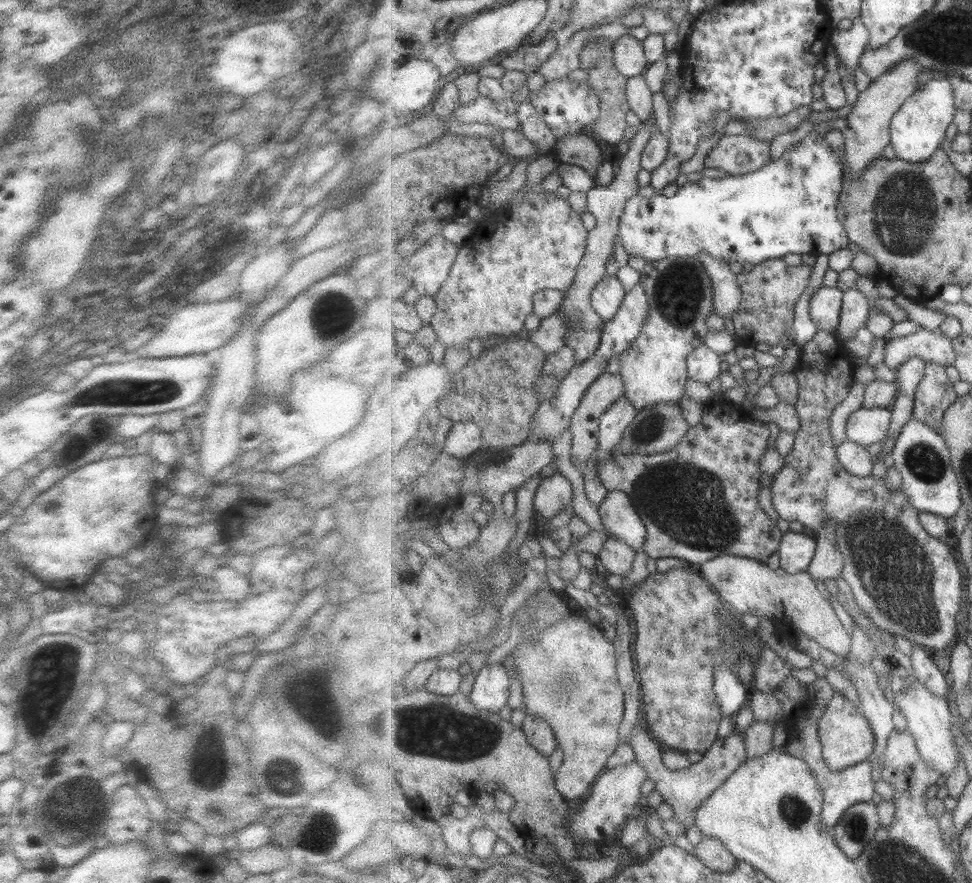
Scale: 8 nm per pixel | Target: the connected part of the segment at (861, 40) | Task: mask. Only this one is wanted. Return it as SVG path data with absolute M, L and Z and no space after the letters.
M859 17L853 20L851 28L835 29L831 37L831 44L838 52L838 56L846 64L849 73L855 76L855 71L860 68L862 54L870 44L869 29Z

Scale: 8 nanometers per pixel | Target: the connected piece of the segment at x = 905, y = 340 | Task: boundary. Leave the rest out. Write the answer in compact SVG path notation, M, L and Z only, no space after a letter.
M921 328L913 334L909 334L909 336L890 340L886 342L886 349L884 351L884 359L882 362L895 374L900 366L914 356L922 358L925 362L933 362L933 364L939 364L941 366L955 366L956 361L953 340L948 339L945 336L945 332L944 337L941 336L938 328L935 330Z

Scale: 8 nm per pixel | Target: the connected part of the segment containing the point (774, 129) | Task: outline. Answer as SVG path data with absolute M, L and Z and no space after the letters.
M805 105L797 108L793 112L785 116L770 116L769 118L756 118L750 119L747 117L742 118L742 122L748 126L751 138L760 140L761 142L773 142L781 134L787 137L791 130L795 130L807 116L811 116L813 110L811 105Z

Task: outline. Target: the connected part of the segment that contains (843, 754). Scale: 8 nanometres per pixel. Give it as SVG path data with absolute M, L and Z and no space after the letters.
M837 691L835 696L828 702L827 712L819 723L820 741L823 746L823 758L827 768L833 772L841 772L845 768L863 763L875 749L875 733L870 722L863 716L860 708L849 700L844 692Z

